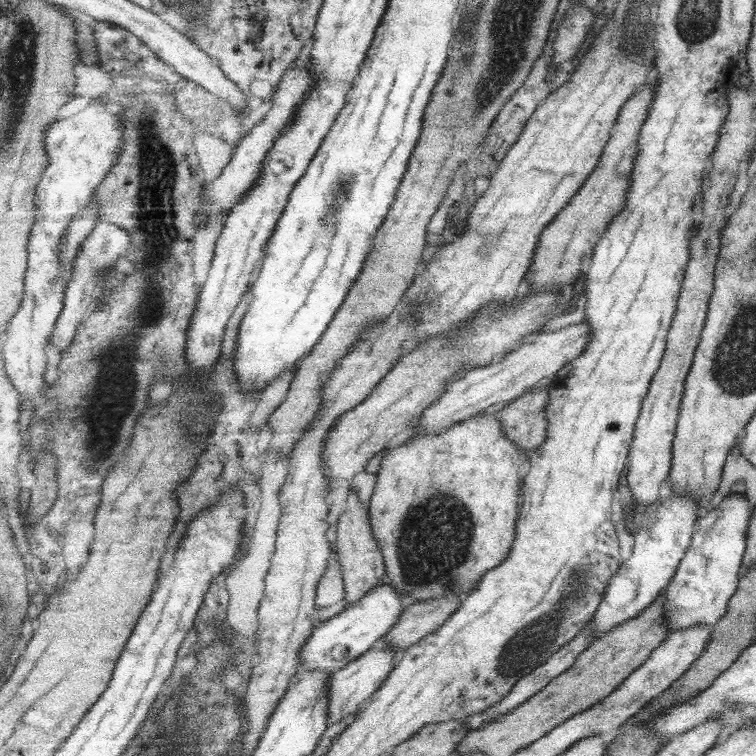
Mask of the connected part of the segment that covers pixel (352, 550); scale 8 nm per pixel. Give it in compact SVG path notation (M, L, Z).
M349 491L346 508L338 518L336 526L337 553L341 556L341 565L344 570L343 578L346 584L346 600L348 606L362 600L368 592L384 584L387 581L386 563L384 554L374 535L371 526L370 510L358 497L358 493Z

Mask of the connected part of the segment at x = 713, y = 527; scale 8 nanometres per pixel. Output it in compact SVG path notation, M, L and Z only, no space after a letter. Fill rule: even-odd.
M743 491L727 494L713 509L702 511L695 522L690 545L663 590L662 607L667 634L696 624L712 626L724 615L741 573L747 519L750 514Z

